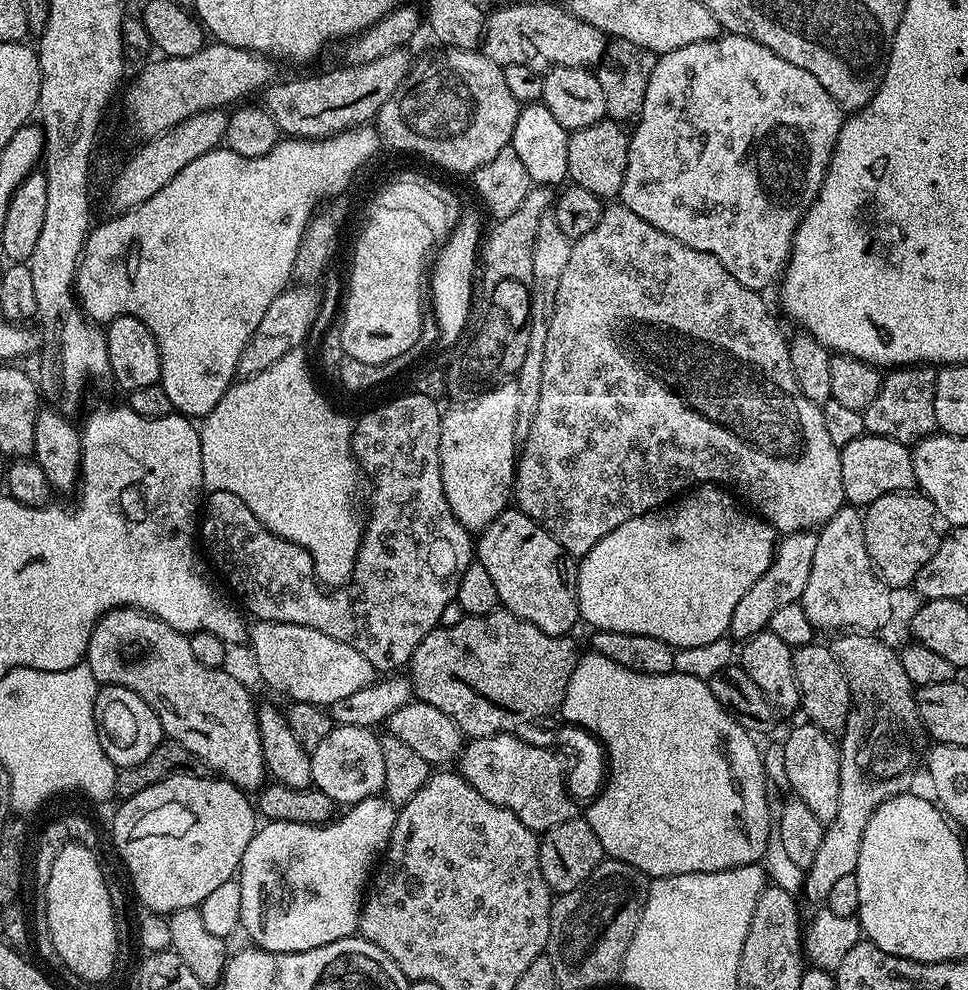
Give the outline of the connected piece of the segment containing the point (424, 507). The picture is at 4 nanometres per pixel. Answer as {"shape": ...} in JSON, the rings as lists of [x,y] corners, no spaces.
{"shape":[[[409,391],[408,396],[396,396],[377,408],[372,408],[359,421],[355,421],[352,430],[352,452],[356,456],[356,462],[360,465],[363,475],[372,479],[372,501],[366,508],[366,523],[364,525],[364,537],[360,540],[360,549],[356,565],[352,571],[352,579],[347,584],[325,590],[316,578],[316,567],[310,558],[310,554],[302,546],[290,542],[281,536],[275,536],[266,525],[258,522],[254,514],[250,514],[250,506],[238,498],[238,494],[230,494],[226,490],[208,492],[202,504],[202,515],[198,520],[198,536],[202,543],[203,551],[207,559],[213,565],[224,568],[224,576],[228,579],[227,587],[240,595],[239,603],[245,609],[256,612],[256,620],[269,620],[270,622],[282,622],[283,624],[297,624],[298,626],[310,626],[314,630],[322,630],[322,634],[330,634],[330,638],[338,638],[338,642],[346,642],[346,646],[354,646],[366,662],[370,662],[373,670],[380,674],[392,674],[403,669],[411,661],[414,650],[418,650],[418,642],[426,638],[439,625],[442,610],[456,598],[458,594],[458,582],[462,582],[462,574],[466,574],[468,567],[474,563],[474,540],[467,528],[461,526],[458,518],[450,510],[450,502],[446,502],[446,490],[442,490],[442,470],[440,469],[440,417],[442,415],[441,405],[437,401],[426,398],[422,394]]]}

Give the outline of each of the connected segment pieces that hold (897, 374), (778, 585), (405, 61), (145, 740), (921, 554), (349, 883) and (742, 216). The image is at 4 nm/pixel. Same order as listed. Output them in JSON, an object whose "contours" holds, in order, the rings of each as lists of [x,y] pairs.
{"contours":[[[[897,366],[883,373],[874,402],[864,408],[864,431],[869,436],[897,440],[909,446],[937,431],[934,418],[934,382],[937,369],[932,366]]],[[[812,530],[789,532],[779,537],[770,570],[766,570],[766,574],[762,574],[762,578],[758,578],[758,582],[754,582],[754,586],[750,586],[746,594],[742,594],[738,606],[734,606],[734,614],[730,614],[727,635],[733,641],[743,642],[754,634],[765,631],[770,618],[774,618],[781,606],[790,606],[802,600],[813,565],[816,538],[817,533]]],[[[407,47],[395,48],[365,64],[345,63],[344,68],[332,68],[321,76],[304,76],[285,84],[273,82],[263,89],[262,106],[288,138],[318,140],[335,136],[345,128],[367,125],[375,121],[386,98],[390,98],[408,77],[414,63],[413,57],[408,57],[408,51]]],[[[117,684],[103,685],[96,694],[96,729],[100,731],[102,750],[106,750],[117,769],[144,764],[165,739],[160,719],[149,704],[142,702],[134,690]]],[[[916,490],[895,492],[878,498],[863,509],[866,550],[870,562],[882,582],[891,590],[915,585],[916,576],[934,558],[936,548],[942,539],[936,533],[938,513],[927,496]]],[[[383,795],[371,796],[362,802],[351,805],[344,817],[333,819],[327,824],[299,824],[298,822],[278,822],[277,820],[257,827],[256,833],[250,838],[250,846],[246,846],[246,854],[242,854],[242,862],[238,879],[242,890],[242,914],[240,928],[249,936],[255,947],[267,952],[305,952],[318,946],[326,946],[330,942],[338,942],[342,938],[353,935],[360,922],[360,910],[366,899],[366,885],[378,864],[378,857],[387,849],[392,831],[396,825],[397,809]]],[[[721,34],[715,40],[703,40],[702,42],[694,42],[690,46],[682,46],[678,50],[670,50],[657,55],[654,74],[650,74],[650,82],[646,85],[646,102],[642,102],[642,110],[634,124],[636,129],[631,129],[630,132],[626,178],[622,182],[619,199],[627,208],[634,210],[634,214],[638,214],[638,218],[644,219],[645,222],[650,222],[650,226],[658,226],[658,230],[662,230],[662,234],[670,234],[670,238],[678,238],[678,242],[686,242],[686,246],[690,246],[694,250],[716,256],[718,262],[722,262],[722,266],[726,266],[726,270],[730,270],[730,274],[734,274],[734,278],[738,278],[738,282],[742,282],[742,286],[753,290],[765,290],[764,288],[770,287],[772,283],[773,287],[784,275],[784,268],[788,264],[788,255],[792,252],[792,239],[796,233],[796,227],[800,225],[804,215],[808,213],[808,208],[816,201],[816,195],[819,194],[820,187],[824,185],[824,176],[828,172],[828,163],[832,157],[840,127],[844,125],[845,119],[845,113],[838,106],[838,102],[834,102],[834,98],[830,98],[830,94],[826,94],[826,86],[822,86],[822,82],[818,82],[818,78],[814,78],[814,74],[809,74],[807,70],[802,70],[802,66],[794,66],[794,62],[786,62],[786,58],[778,58],[778,54],[774,54],[774,50],[762,46],[762,42],[754,42],[745,36]]]]}

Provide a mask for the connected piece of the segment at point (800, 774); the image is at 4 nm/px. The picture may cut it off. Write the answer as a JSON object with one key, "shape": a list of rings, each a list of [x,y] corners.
{"shape":[[[803,722],[784,740],[784,776],[793,788],[795,799],[806,802],[810,806],[814,818],[818,818],[825,826],[838,814],[838,790],[840,789],[840,748],[829,733],[822,731],[818,725]]]}

